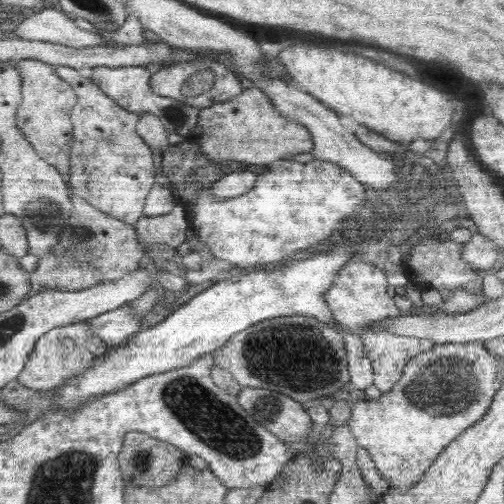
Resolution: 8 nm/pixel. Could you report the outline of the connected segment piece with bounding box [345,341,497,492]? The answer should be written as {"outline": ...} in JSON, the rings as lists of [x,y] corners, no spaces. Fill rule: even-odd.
{"outline":[[[472,341],[471,343],[444,343],[441,345],[434,345],[430,351],[420,354],[412,360],[408,360],[406,366],[404,367],[402,376],[400,380],[396,381],[396,384],[392,385],[392,388],[387,391],[383,391],[382,395],[377,399],[365,398],[359,400],[351,408],[351,415],[349,420],[345,423],[347,427],[352,431],[352,434],[356,437],[356,442],[361,448],[363,448],[368,454],[372,457],[373,463],[376,465],[376,470],[380,473],[380,476],[383,476],[391,488],[399,490],[399,492],[406,492],[410,486],[414,486],[422,474],[432,466],[432,462],[444,452],[444,448],[456,440],[466,428],[470,428],[484,418],[484,414],[488,412],[492,400],[494,400],[494,394],[496,394],[496,360],[493,356],[489,354],[484,346],[483,341]]]}

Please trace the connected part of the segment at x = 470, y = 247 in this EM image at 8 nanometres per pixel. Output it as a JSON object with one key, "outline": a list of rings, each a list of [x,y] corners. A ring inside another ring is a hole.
{"outline":[[[480,233],[473,234],[468,242],[463,243],[461,259],[474,270],[487,273],[497,269],[499,252],[489,238]]]}

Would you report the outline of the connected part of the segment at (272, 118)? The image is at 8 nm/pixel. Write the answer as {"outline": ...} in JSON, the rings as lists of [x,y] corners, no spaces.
{"outline":[[[258,85],[251,86],[227,102],[202,109],[198,124],[186,138],[196,144],[212,162],[244,162],[270,164],[297,154],[310,153],[314,148],[312,135],[305,126],[288,121],[272,105]]]}

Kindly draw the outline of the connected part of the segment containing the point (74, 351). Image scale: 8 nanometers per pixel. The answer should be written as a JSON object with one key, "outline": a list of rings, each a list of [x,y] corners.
{"outline":[[[86,319],[83,321],[73,322],[61,327],[52,327],[42,335],[34,345],[34,350],[30,358],[26,361],[24,370],[17,376],[17,381],[26,388],[34,390],[54,389],[66,380],[86,372],[92,362],[99,357],[104,357],[110,352],[110,347],[92,333],[92,327],[88,327]]]}

